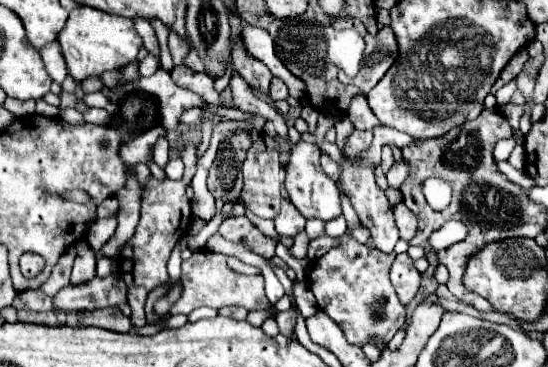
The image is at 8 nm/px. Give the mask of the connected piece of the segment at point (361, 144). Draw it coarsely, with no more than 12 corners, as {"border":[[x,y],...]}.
{"border":[[353,129],[341,163],[321,153],[325,175],[349,197],[377,249],[399,241],[393,209],[359,153],[371,131]]}

